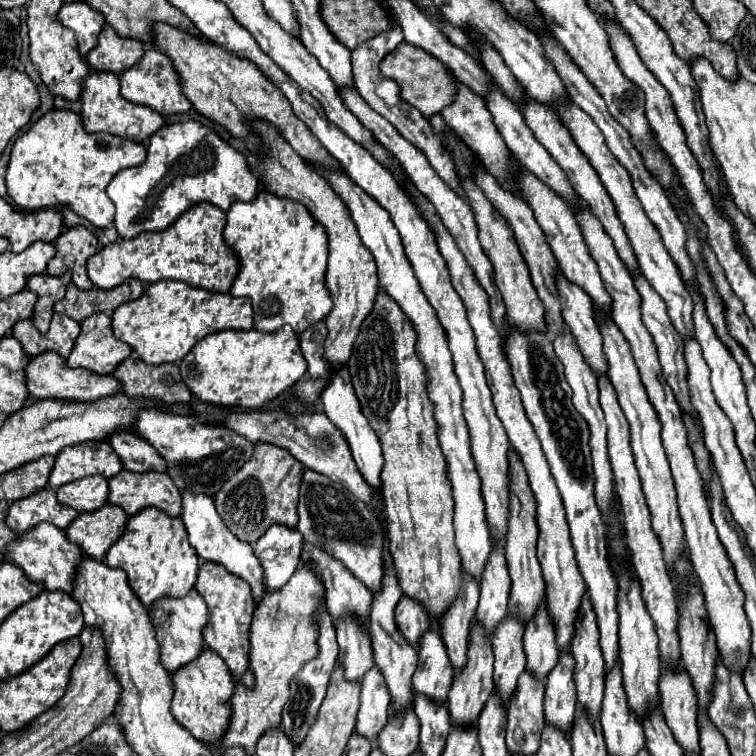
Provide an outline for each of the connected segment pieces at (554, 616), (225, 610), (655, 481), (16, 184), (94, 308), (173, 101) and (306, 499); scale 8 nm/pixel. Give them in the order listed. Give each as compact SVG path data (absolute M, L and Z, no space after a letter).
M410 183L408 189L410 189L410 195L414 195L414 201L420 205L424 217L428 219L428 223L432 225L432 229L436 233L438 249L440 249L440 253L442 253L442 257L444 257L444 261L448 263L448 269L450 269L452 285L458 291L458 295L462 297L464 307L466 307L466 315L468 315L468 321L470 321L470 327L474 329L476 349L478 349L478 355L480 355L480 359L484 363L484 373L486 373L488 387L492 391L496 413L498 413L500 421L504 423L504 429L508 433L510 445L520 455L520 459L524 463L524 469L528 473L528 481L530 481L532 493L536 497L536 503L538 503L538 513L536 513L536 523L538 523L538 529L540 529L540 535L538 535L538 561L540 561L540 567L542 567L542 577L546 581L546 611L548 611L548 615L552 619L552 625L554 625L558 651L560 653L562 651L570 651L572 635L574 635L574 629L576 629L576 617L580 613L580 603L582 603L582 597L586 593L586 587L584 587L584 579L582 579L582 575L578 571L578 565L576 565L576 559L574 559L574 549L572 549L572 543L570 543L570 531L568 531L568 523L566 523L566 517L564 517L564 505L562 505L558 487L556 487L556 483L552 479L552 473L548 469L548 463L546 463L546 457L542 453L540 441L538 441L536 433L532 431L532 425L528 423L528 417L524 415L524 407L520 403L520 393L516 391L516 385L514 385L514 379L512 379L512 373L510 373L510 367L508 367L508 361L506 361L506 355L504 355L504 349L502 349L500 335L498 335L496 327L490 321L488 295L478 285L472 269L466 265L466 259L460 253L460 249L456 247L452 235L440 223L440 217L436 215L434 207L430 205L430 201L426 201L416 191L416 187L412 183Z
M204 561L198 571L196 591L204 597L208 611L210 611L210 621L204 627L206 645L226 661L234 679L238 679L246 687L252 687L254 677L248 671L248 649L250 649L248 633L250 633L250 623L252 623L252 615L254 615L256 605L252 599L250 585L244 579L240 579L240 577L232 575L230 571L226 571L224 567L220 567L218 563Z
M596 319L602 341L604 341L604 355L608 361L608 377L618 393L618 401L620 407L630 423L630 445L636 457L636 469L640 473L640 481L642 481L642 491L646 495L646 505L650 509L652 515L652 529L658 535L658 541L662 545L664 551L664 563L668 569L668 575L674 581L674 589L676 589L676 597L678 601L684 601L692 583L688 579L680 579L680 575L676 575L676 569L672 567L672 563L676 563L678 555L686 553L686 543L684 543L684 527L680 523L680 515L678 515L678 503L676 503L676 489L674 489L674 479L672 479L672 471L668 467L668 459L660 441L660 421L658 415L652 407L652 403L648 401L648 395L644 391L638 367L632 359L628 341L624 339L622 331L614 325L614 319Z
M50 109L28 131L24 131L10 153L6 171L8 195L22 209L44 209L66 205L76 215L96 227L108 227L114 221L114 203L106 195L106 185L126 167L144 163L146 147L130 139L108 133L86 133L78 113L70 109Z
M134 279L134 291L132 291L130 281L118 285L116 289L108 289L108 291L98 289L98 287L82 291L82 289L78 289L70 283L68 289L66 289L66 295L62 299L62 305L64 305L64 313L68 317L72 317L76 321L82 321L92 313L114 311L124 301L138 299L142 295L142 291L144 291L142 283L136 281L136 279Z
M146 49L142 59L124 71L120 75L120 87L122 87L122 97L128 99L130 103L144 103L146 107L158 111L160 115L174 115L174 113L186 113L192 109L192 103L186 99L186 95L180 89L178 75L172 69L170 59L160 53L158 49Z
M306 469L302 475L298 515L300 521L296 529L302 533L304 541L314 543L322 551L344 563L356 579L370 587L370 591L380 591L386 573L386 563L382 557L384 529L376 515L368 511L366 503L356 499L340 483L334 483L328 477Z

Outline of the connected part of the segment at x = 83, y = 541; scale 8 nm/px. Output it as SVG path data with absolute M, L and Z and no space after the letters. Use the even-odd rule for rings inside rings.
M106 503L92 513L80 513L76 521L66 527L66 535L84 555L102 561L108 547L124 533L126 519L128 515L120 507Z

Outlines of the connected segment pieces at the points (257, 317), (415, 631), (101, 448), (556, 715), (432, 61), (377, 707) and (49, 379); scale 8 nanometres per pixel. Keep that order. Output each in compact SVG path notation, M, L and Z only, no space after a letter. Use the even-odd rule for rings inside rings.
M260 191L254 201L236 201L228 209L228 221L224 229L226 243L234 249L240 261L238 275L230 287L232 297L248 297L254 311L254 329L262 333L274 333L284 325L290 325L298 335L322 321L332 309L330 293L324 287L326 273L326 231L306 211L306 207L292 199L280 199L268 191Z
M402 597L398 601L394 617L396 617L398 631L402 633L402 637L412 647L416 647L418 641L420 641L420 637L430 629L430 617L428 617L428 613L424 611L424 607L420 603L416 603L410 597Z
M108 441L78 443L72 447L66 447L56 457L56 463L48 477L48 487L58 489L64 483L70 483L88 475L96 475L96 473L110 479L120 471L122 471L120 459ZM106 469L112 469L112 471L106 471Z
M568 653L560 655L558 665L546 677L544 717L548 725L568 733L576 719L576 691L572 679L574 659Z
M402 41L394 51L390 51L382 59L380 73L386 79L396 81L400 87L400 97L406 103L410 103L412 107L416 107L424 117L432 117L432 115L440 113L442 107L452 103L452 97L454 97L454 83L450 77L452 73L448 69L444 69L444 65L436 57L428 55L420 47L412 47L406 41Z
M372 667L362 679L360 693L360 711L356 719L356 733L372 743L376 743L380 731L388 723L388 705L390 695L384 687L384 677L378 667Z
M44 351L36 357L30 357L26 369L26 387L34 399L60 399L60 401L96 401L120 391L120 383L112 375L96 375L88 369L70 369L66 359Z

